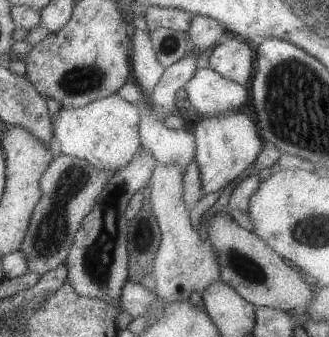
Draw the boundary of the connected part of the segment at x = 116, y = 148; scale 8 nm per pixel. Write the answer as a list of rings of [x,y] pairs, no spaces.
[[[115,94],[96,99],[84,107],[74,109],[61,107],[51,124],[53,135],[48,149],[52,157],[68,155],[86,161],[96,171],[112,171],[113,174],[128,165],[141,146],[138,136],[139,115],[140,111],[134,104],[127,103]]]

